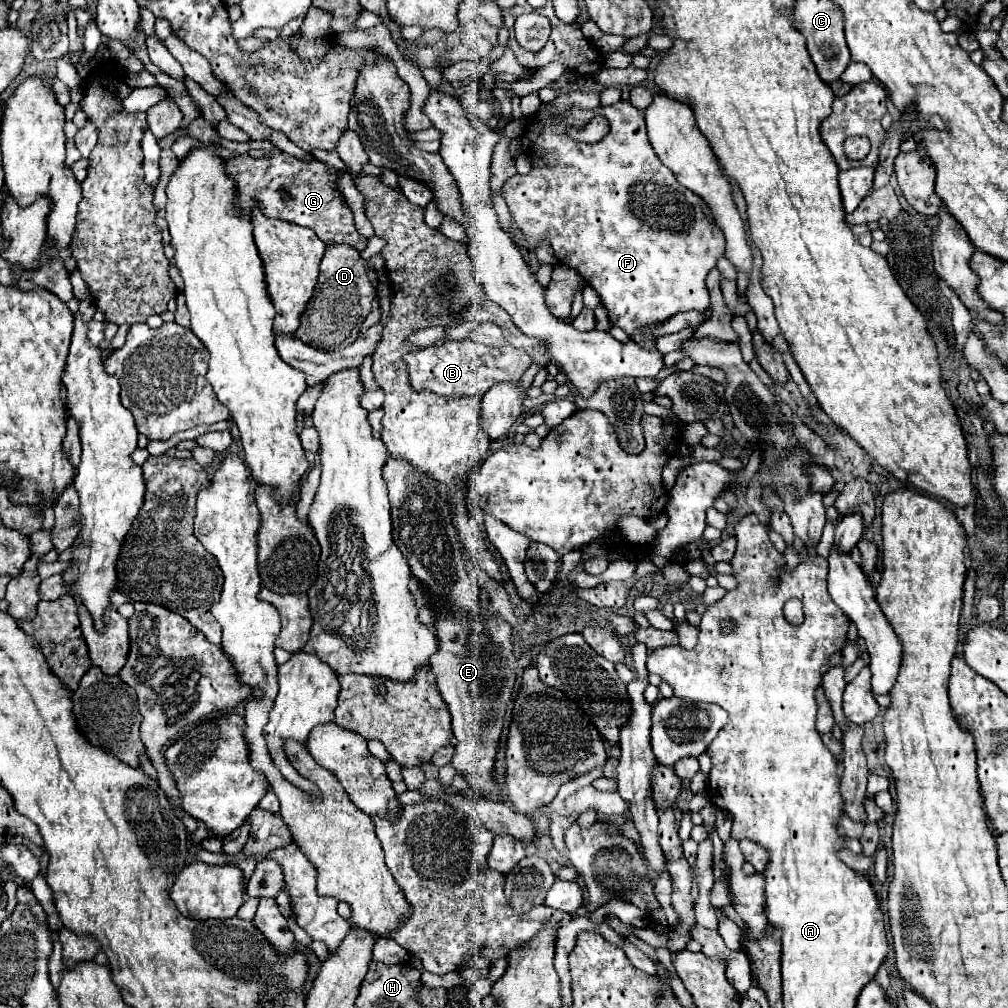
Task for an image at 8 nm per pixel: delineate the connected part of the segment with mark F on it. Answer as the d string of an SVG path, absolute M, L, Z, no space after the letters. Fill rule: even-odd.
M618 101L616 105L610 105L610 107L598 107L598 109L590 109L590 111L582 111L582 109L568 109L564 113L558 113L554 107L550 107L550 103L542 103L540 107L540 113L534 115L534 119L526 121L526 133L520 137L522 141L522 147L524 147L524 155L532 161L532 171L528 175L514 175L512 179L508 179L502 187L502 197L506 199L508 203L508 209L512 213L512 219L514 223L518 225L518 229L522 231L522 235L526 237L526 241L536 247L542 239L546 239L552 249L554 249L554 255L558 257L558 261L562 261L564 265L576 269L584 281L600 295L604 307L610 311L610 321L612 325L624 329L628 333L628 337L636 343L642 343L642 347L650 347L654 349L656 347L656 341L650 339L650 337L644 337L644 335L634 335L634 331L638 331L640 327L648 327L648 325L656 325L656 323L662 323L664 319L680 313L680 311L690 311L690 309L696 309L696 311L706 311L708 305L710 305L710 297L708 297L708 289L706 289L706 275L710 269L716 267L716 261L718 257L724 255L724 235L720 231L720 227L714 223L714 217L712 217L712 211L710 207L706 205L706 201L702 197L698 197L696 193L692 193L690 189L682 187L676 177L670 173L668 167L664 167L660 163L660 159L656 157L650 141L648 141L648 135L646 135L646 123L644 123L644 111L638 111L636 107L632 107L630 101ZM552 109L552 117L546 117L546 111ZM594 117L606 117L608 123L610 123L610 131L608 135L598 141L598 143L578 143L574 139L570 139L566 135L566 127L576 127L576 129L582 129L590 119Z

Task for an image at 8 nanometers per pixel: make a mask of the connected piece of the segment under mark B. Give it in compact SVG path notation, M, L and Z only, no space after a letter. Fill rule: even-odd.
M470 339L462 341L446 341L440 347L428 347L422 351L414 351L404 355L404 363L408 369L410 385L416 391L428 389L442 397L474 397L482 401L482 395L496 383L508 381L516 383L530 367L530 355L512 345L506 347L488 347L482 343L474 343Z

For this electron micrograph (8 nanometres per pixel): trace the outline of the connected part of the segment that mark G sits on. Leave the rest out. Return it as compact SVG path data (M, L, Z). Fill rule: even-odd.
M270 151L264 157L234 153L224 165L226 173L236 181L238 209L242 215L250 215L252 209L258 207L270 219L284 219L302 227L310 227L326 245L346 243L356 251L366 247L368 239L356 231L352 211L338 191L338 169L328 167L318 159L304 161L282 151ZM282 191L290 195L290 201L284 201Z

